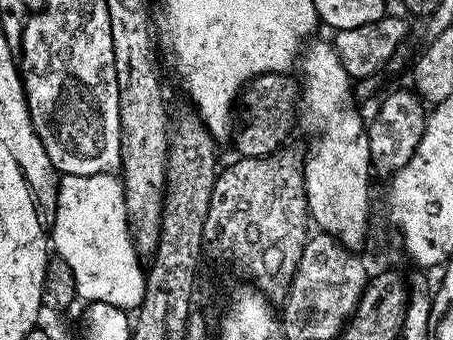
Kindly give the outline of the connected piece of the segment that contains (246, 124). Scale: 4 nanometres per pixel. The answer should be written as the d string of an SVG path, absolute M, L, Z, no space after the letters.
M260 74L245 85L238 99L238 121L234 126L236 154L245 158L264 158L285 145L292 121L298 118L298 99L302 93L295 77L283 74Z

